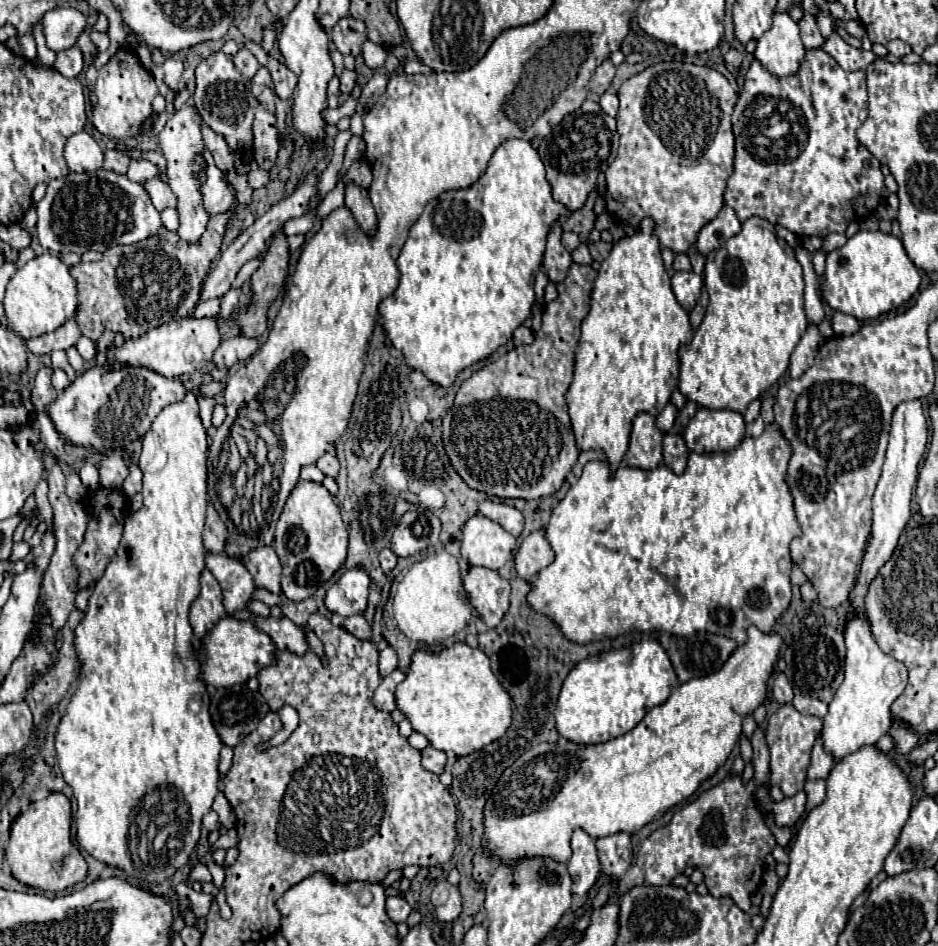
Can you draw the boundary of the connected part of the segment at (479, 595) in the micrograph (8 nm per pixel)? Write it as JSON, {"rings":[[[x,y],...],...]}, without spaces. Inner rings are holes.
{"rings":[[[470,568],[462,580],[468,602],[488,628],[496,628],[508,612],[510,584],[496,570]]]}

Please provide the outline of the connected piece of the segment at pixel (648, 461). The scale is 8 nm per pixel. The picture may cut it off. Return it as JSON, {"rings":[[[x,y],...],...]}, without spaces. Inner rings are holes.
{"rings":[[[642,412],[632,422],[630,448],[626,454],[628,466],[652,470],[662,464],[662,432],[654,424],[654,416]]]}

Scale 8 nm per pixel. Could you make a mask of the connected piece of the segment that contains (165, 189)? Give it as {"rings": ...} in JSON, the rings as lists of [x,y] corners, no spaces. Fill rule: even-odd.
{"rings":[[[162,180],[146,182],[146,190],[148,190],[148,194],[158,210],[164,210],[166,206],[172,206],[172,208],[176,206],[176,196],[172,194],[170,186],[164,184]]]}

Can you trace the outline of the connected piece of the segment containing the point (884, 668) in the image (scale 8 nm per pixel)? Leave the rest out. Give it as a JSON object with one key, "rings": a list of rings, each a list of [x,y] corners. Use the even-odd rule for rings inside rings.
{"rings":[[[862,614],[848,622],[846,632],[846,662],[844,662],[844,682],[836,690],[828,714],[824,716],[824,726],[820,740],[824,750],[832,754],[834,760],[840,760],[862,746],[876,744],[892,726],[890,706],[904,692],[908,684],[908,670],[902,662],[892,656],[886,656],[870,634],[870,626]]]}

